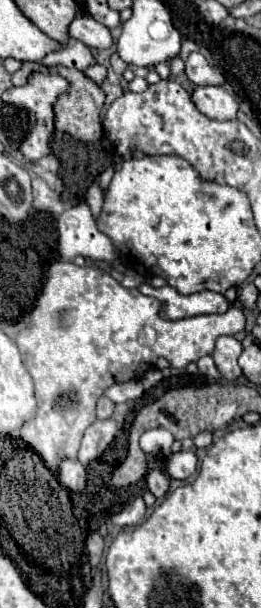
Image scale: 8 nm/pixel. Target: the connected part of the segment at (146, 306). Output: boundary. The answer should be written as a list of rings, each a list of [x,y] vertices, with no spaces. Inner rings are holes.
[[[54,261],[50,265],[48,279],[30,315],[30,327],[36,329],[36,335],[18,339],[24,365],[34,379],[38,399],[36,415],[20,427],[20,437],[42,457],[48,469],[58,471],[64,459],[76,461],[82,435],[96,421],[96,401],[110,385],[142,379],[144,373],[156,365],[158,357],[166,357],[172,367],[182,369],[188,363],[210,355],[216,337],[236,335],[244,329],[242,309],[234,309],[234,305],[222,315],[196,315],[180,321],[162,319],[158,309],[158,299],[146,297],[138,289],[124,289],[116,279],[100,273],[96,267],[78,267],[64,261]]]

